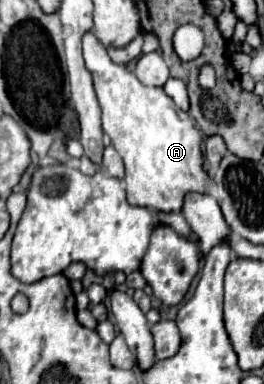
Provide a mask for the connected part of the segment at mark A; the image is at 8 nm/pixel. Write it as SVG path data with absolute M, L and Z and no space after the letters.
M86 33L82 43L84 61L94 77L94 89L102 109L102 129L126 165L124 183L128 203L156 209L158 213L180 213L184 195L206 193L210 179L202 167L206 161L198 147L202 133L194 119L162 87L146 87L126 65L114 63L94 33Z

